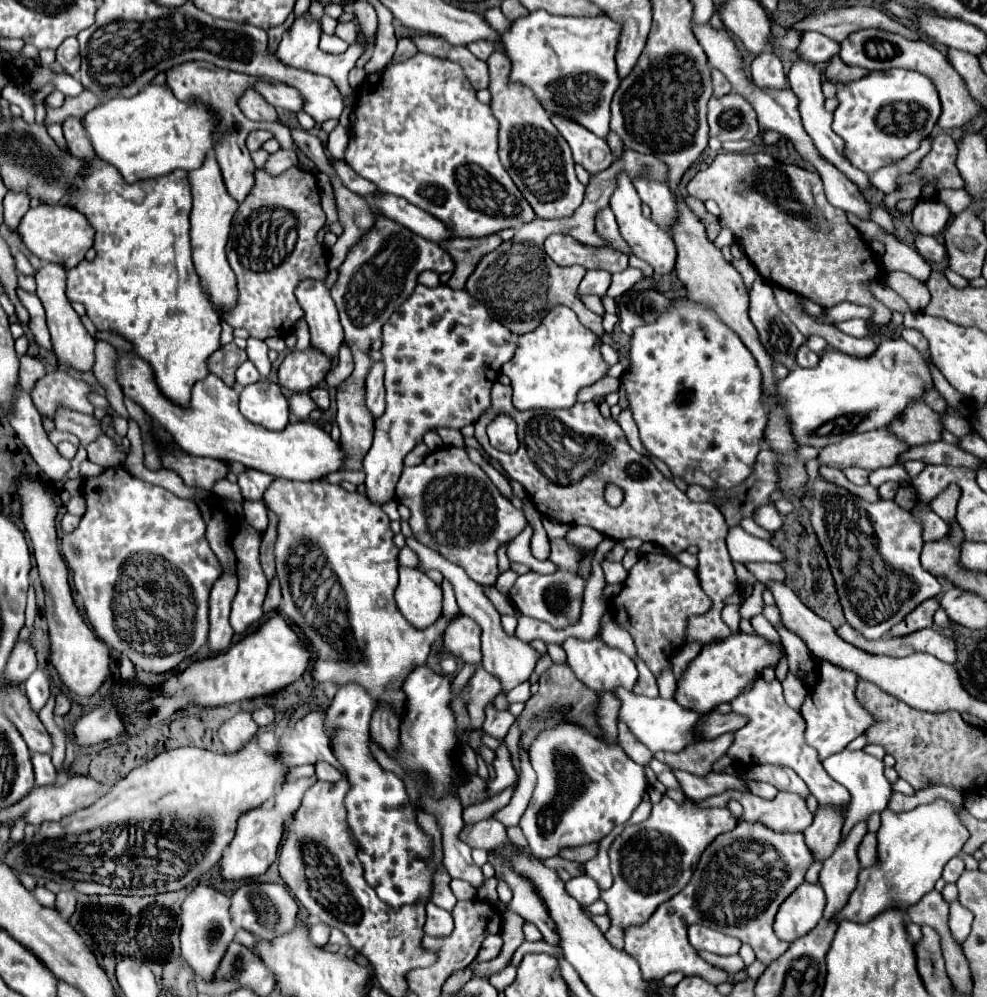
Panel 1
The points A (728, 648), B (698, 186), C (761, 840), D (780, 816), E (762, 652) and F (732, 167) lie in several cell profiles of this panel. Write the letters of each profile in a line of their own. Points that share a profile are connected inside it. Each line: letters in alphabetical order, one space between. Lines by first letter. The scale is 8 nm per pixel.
A E
B F
C
D

